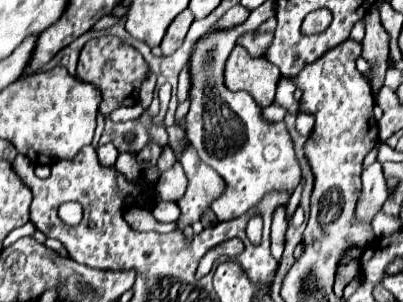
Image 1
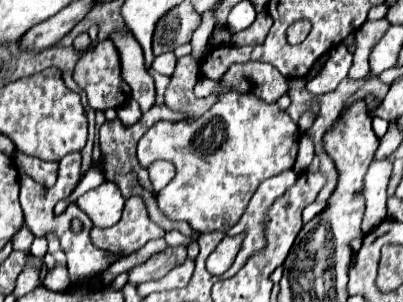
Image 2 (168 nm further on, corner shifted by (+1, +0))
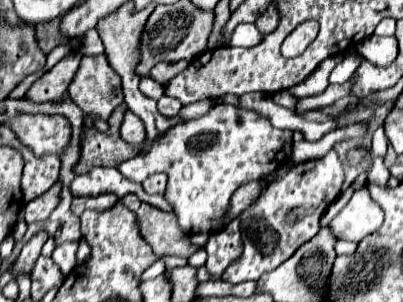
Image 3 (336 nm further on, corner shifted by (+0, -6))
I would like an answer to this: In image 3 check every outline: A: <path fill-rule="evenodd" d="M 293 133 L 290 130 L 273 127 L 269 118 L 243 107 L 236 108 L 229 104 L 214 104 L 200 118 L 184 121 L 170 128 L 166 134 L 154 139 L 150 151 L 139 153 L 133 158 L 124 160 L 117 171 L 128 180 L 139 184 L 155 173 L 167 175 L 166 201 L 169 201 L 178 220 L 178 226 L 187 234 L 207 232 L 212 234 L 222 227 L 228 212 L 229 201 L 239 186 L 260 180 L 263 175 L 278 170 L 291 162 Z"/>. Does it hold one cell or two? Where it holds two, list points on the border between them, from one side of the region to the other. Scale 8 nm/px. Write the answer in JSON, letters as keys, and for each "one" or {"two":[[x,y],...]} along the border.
{"A":"one"}

